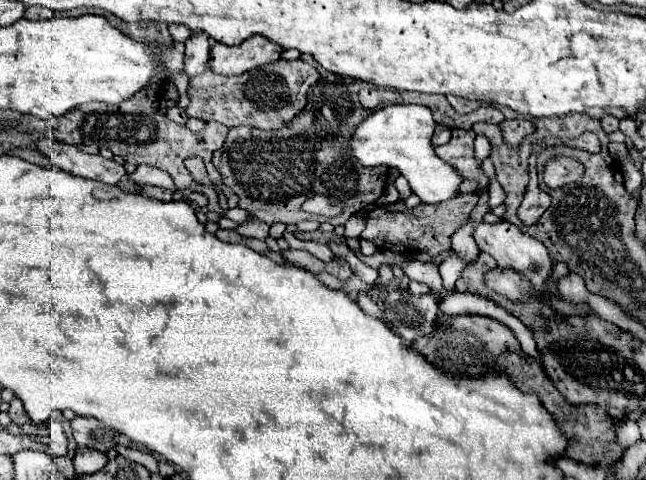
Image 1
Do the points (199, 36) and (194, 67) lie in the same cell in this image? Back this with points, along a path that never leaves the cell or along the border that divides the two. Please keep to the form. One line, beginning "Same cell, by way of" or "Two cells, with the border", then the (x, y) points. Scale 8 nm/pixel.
Same cell, by way of (195, 64)

